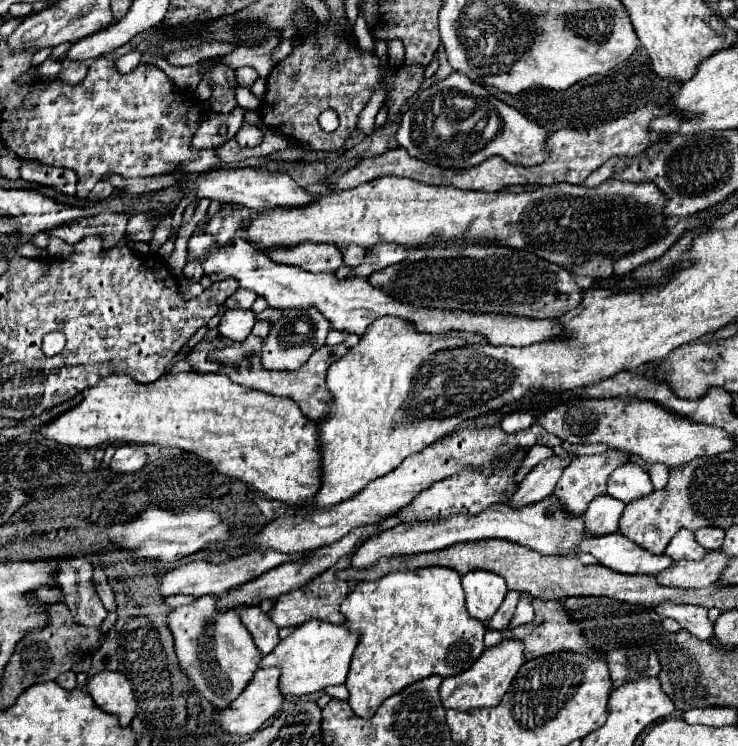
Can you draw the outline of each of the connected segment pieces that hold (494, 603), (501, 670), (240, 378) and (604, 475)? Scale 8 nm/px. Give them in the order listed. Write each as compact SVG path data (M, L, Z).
M470 571L462 577L462 587L466 593L466 609L468 613L478 619L488 623L490 617L496 613L500 603L504 601L504 595L508 593L506 581L488 571Z
M502 639L498 645L484 649L484 653L476 659L476 663L468 671L442 681L440 685L442 705L446 709L458 709L458 711L468 711L474 707L496 707L502 701L502 695L508 691L512 679L516 677L524 661L526 661L524 641Z
M218 335L212 341L204 339L204 341L196 343L188 351L188 363L190 363L192 371L196 371L196 373L222 373L230 381L246 385L250 389L290 397L292 401L298 403L304 417L308 417L312 421L324 419L328 409L330 409L330 403L332 403L332 397L330 397L328 389L326 389L326 371L332 365L332 347L324 345L320 349L316 349L310 355L310 359L296 371L270 371L270 369L264 369L262 361L260 361L262 349L264 349L264 339L256 337L256 335L248 335L244 341L232 341L228 337Z
M608 449L602 455L580 455L574 457L564 477L560 477L554 497L560 499L560 505L570 513L584 513L588 503L606 493L606 481L610 473L628 461L628 453L616 453Z

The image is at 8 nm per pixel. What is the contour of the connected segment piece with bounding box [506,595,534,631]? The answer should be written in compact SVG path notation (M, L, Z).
M522 595L520 603L518 603L518 607L516 607L516 613L514 613L514 617L512 617L512 623L510 623L510 627L508 627L506 631L512 631L516 625L526 623L526 621L530 621L532 617L534 617L534 613L532 613L532 605L530 605L530 597L528 597L528 595Z

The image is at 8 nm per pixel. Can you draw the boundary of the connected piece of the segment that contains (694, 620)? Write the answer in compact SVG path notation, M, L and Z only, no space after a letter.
M662 603L662 605L656 605L654 611L658 611L662 617L676 619L682 629L690 631L698 639L710 639L712 637L712 623L708 621L708 615L706 615L704 607Z

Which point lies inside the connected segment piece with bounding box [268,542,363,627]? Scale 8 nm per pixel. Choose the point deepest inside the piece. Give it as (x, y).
(320, 599)

